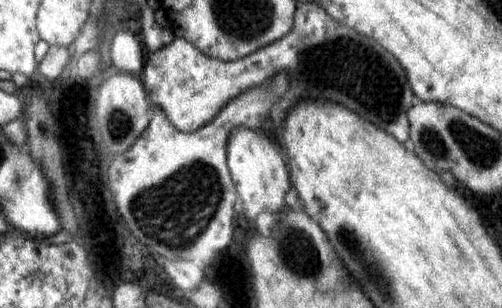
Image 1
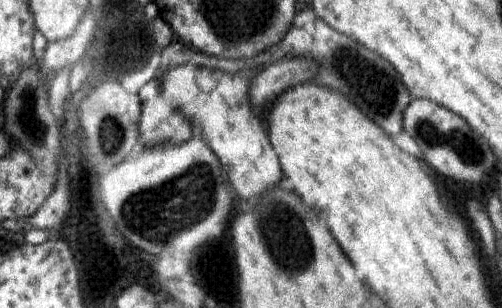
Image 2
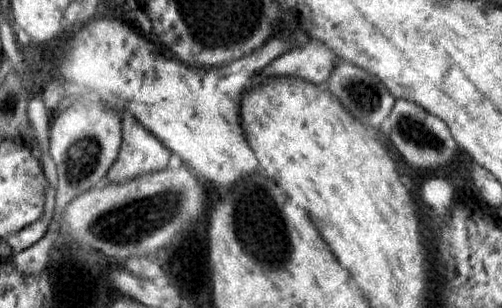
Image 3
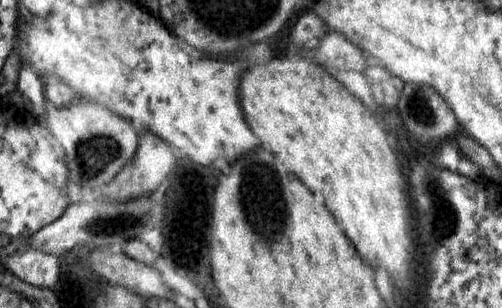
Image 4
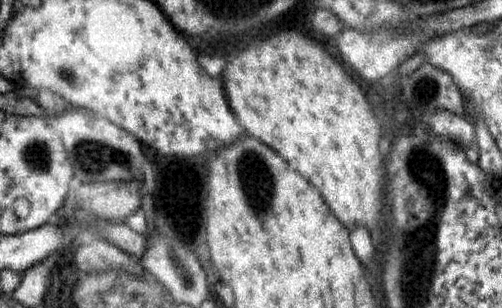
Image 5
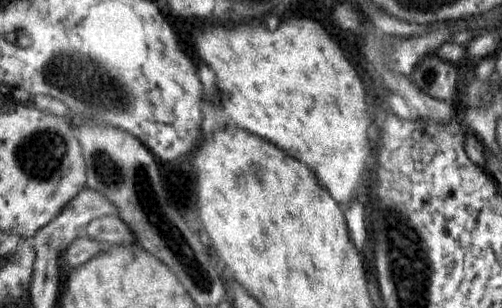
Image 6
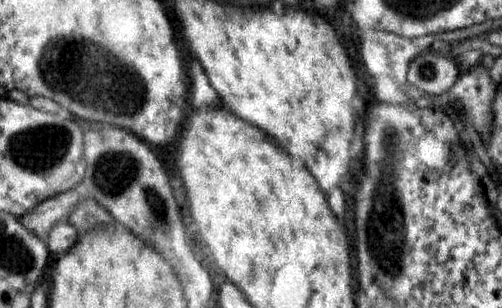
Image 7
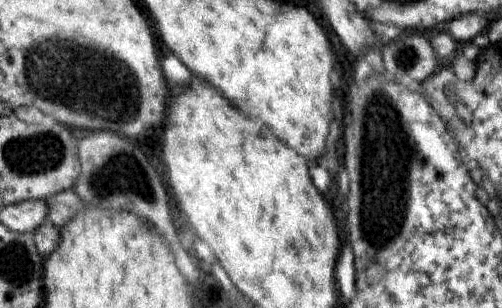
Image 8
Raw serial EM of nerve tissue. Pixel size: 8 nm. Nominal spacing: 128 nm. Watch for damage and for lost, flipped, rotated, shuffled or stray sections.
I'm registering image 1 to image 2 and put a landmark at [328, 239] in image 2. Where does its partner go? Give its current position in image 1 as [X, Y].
[330, 240]

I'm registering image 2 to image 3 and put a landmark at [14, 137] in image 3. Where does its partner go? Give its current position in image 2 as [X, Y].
[28, 129]

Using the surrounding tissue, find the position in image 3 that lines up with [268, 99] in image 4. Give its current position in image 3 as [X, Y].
[255, 108]

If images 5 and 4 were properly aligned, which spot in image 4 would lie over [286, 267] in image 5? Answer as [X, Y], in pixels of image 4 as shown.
[285, 269]

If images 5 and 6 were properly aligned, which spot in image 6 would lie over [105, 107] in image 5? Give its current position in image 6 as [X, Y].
[110, 107]

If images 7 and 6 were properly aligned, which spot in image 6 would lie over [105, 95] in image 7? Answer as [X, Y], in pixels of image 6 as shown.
[103, 99]

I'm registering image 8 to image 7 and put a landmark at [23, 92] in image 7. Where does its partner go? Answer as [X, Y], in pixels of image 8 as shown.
[15, 100]

